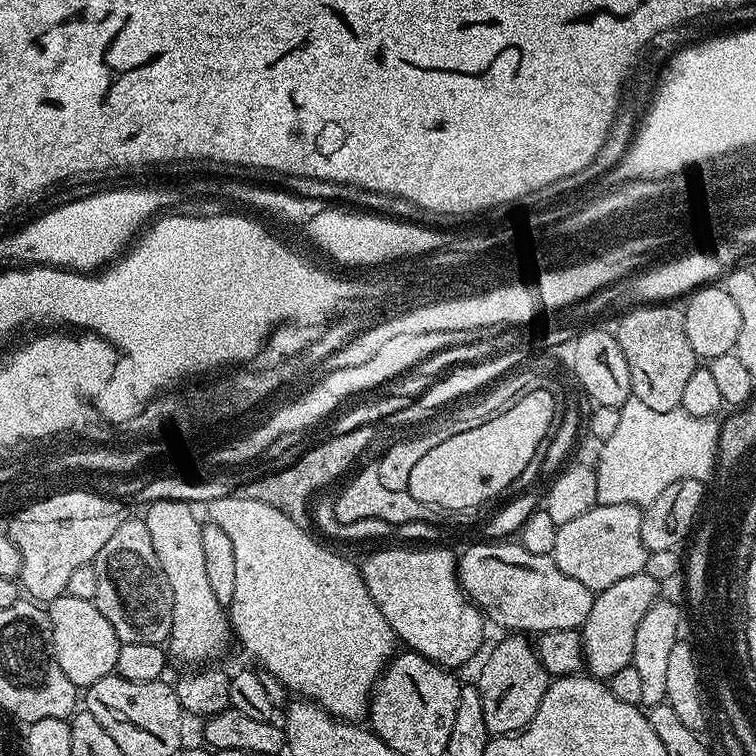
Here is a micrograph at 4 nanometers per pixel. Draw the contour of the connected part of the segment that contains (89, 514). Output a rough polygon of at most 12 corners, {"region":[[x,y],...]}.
{"region":[[83,490],[9,519],[18,583],[33,601],[67,593],[126,512]]}

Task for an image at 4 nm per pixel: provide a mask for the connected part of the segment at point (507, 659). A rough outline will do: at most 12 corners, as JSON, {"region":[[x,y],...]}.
{"region":[[508,634],[474,687],[489,737],[521,732],[550,677],[533,641]]}

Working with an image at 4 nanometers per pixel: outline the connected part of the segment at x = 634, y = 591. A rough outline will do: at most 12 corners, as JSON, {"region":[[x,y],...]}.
{"region":[[642,571],[595,593],[584,663],[607,678],[632,663],[638,622],[658,598]]}

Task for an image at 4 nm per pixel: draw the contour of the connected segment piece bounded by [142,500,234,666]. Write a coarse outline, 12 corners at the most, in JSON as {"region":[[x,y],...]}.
{"region":[[183,500],[142,518],[174,590],[173,661],[216,662],[234,633]]}

